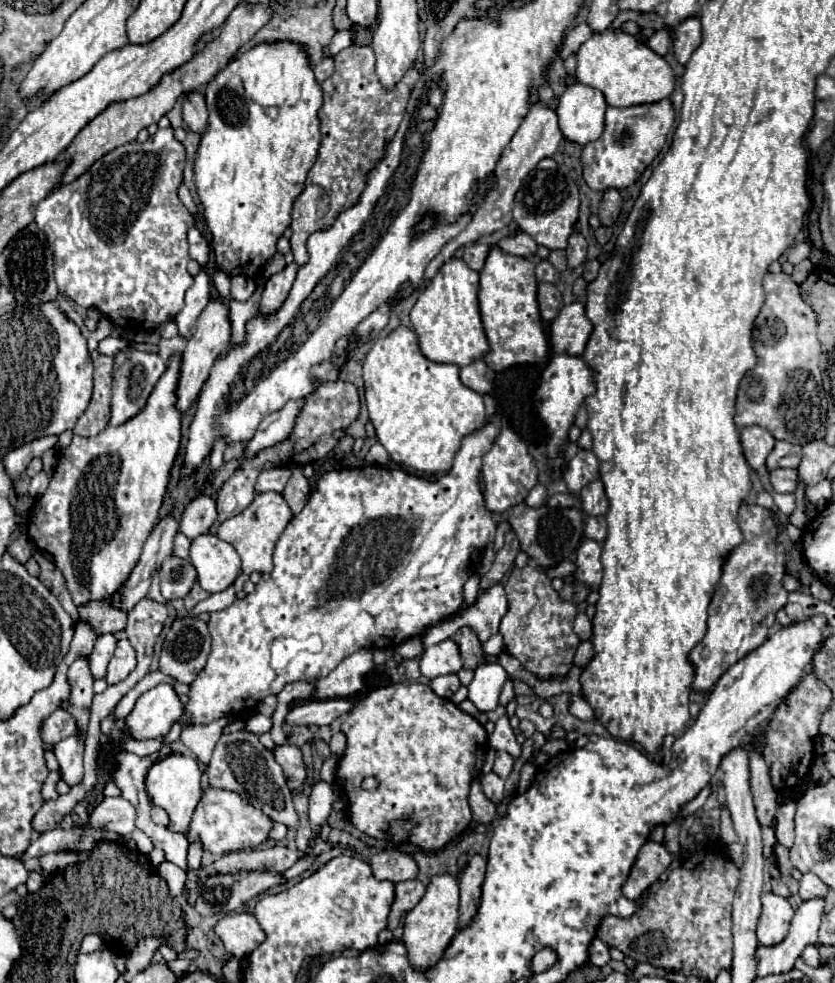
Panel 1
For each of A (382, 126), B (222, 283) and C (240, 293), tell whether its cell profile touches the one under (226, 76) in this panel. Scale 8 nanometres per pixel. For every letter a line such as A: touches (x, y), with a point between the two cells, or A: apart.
A: touches (316, 154)
B: touches (223, 272)
C: touches (243, 274)

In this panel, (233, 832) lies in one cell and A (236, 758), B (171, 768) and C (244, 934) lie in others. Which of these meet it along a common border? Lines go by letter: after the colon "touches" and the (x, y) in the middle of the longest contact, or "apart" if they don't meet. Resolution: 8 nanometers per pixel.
A: touches (246, 800)
B: touches (192, 813)
C: apart

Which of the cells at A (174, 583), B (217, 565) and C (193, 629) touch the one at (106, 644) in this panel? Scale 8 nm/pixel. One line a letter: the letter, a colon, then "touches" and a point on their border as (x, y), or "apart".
A: apart
B: apart
C: apart

